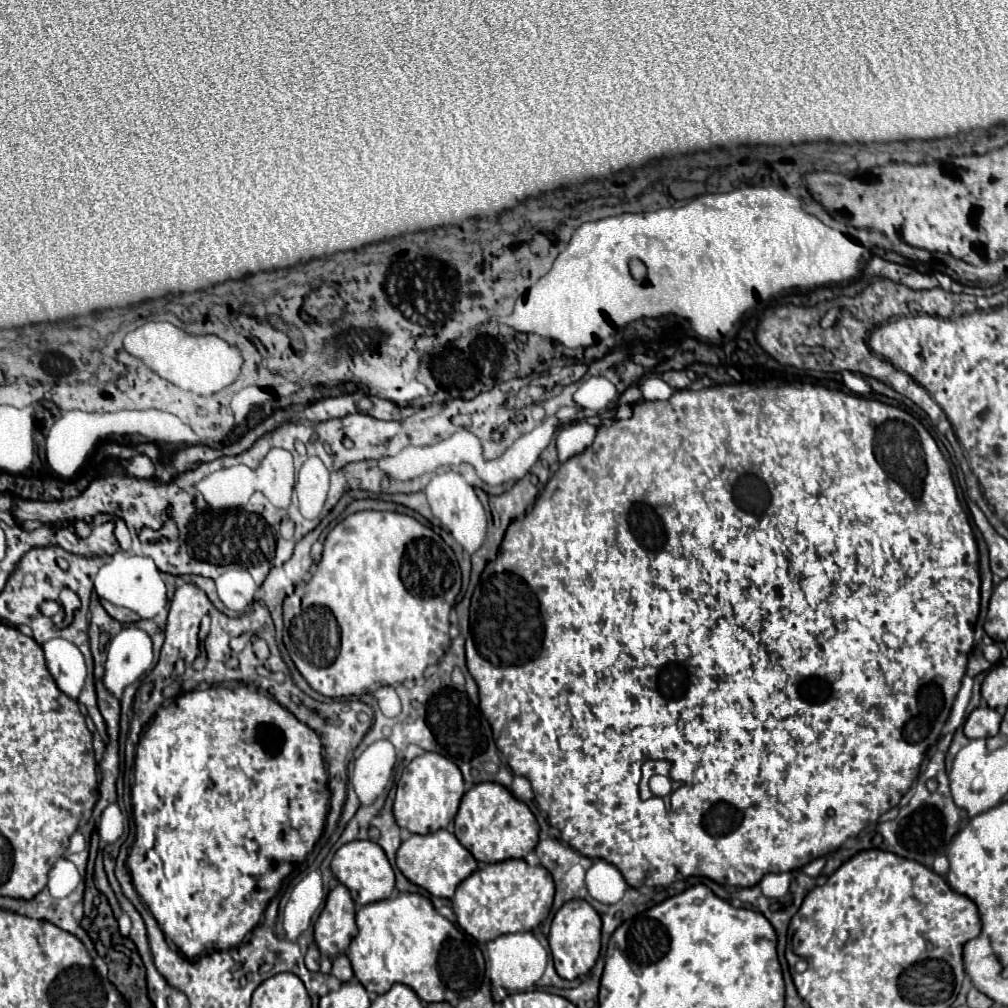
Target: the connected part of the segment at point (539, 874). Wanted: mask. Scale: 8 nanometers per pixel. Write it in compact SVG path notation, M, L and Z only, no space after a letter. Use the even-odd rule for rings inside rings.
M511 858L495 864L479 864L479 868L457 886L453 896L453 912L459 926L467 934L479 942L489 942L509 932L535 930L547 918L553 904L553 894L555 884L549 870Z

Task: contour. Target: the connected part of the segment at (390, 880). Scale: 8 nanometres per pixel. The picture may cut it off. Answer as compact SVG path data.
M353 840L353 842L343 844L333 856L331 870L337 876L337 880L349 888L351 898L359 906L371 904L373 900L385 900L391 896L395 888L395 874L389 860L383 848L371 840Z

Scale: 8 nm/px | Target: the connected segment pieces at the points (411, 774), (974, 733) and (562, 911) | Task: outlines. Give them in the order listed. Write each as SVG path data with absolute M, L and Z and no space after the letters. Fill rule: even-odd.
M425 752L413 758L397 784L397 796L393 804L395 820L401 828L413 834L429 834L439 828L447 828L447 824L455 818L461 796L465 794L465 784L461 770L437 752Z
M979 706L975 708L967 722L965 722L965 736L969 738L989 738L999 732L1001 724L1001 714L989 706Z
M585 900L565 902L557 910L557 914L551 922L549 946L551 946L551 956L553 956L553 962L555 962L555 970L561 978L575 980L577 976L587 974L595 966L595 960L597 960L599 950L601 950L601 916Z

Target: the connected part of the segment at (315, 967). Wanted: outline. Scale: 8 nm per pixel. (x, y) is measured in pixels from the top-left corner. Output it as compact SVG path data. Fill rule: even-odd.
M311 944L309 950L307 950L307 954L305 954L305 966L307 966L311 972L319 972L319 956L321 956L319 948L317 948L315 944Z

